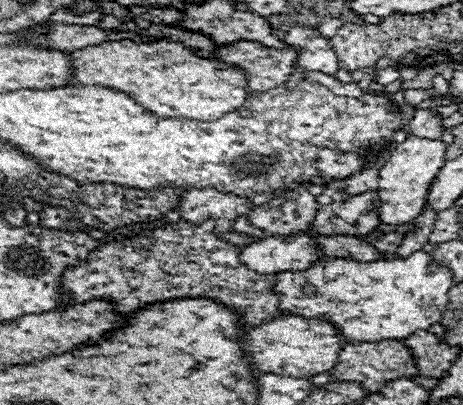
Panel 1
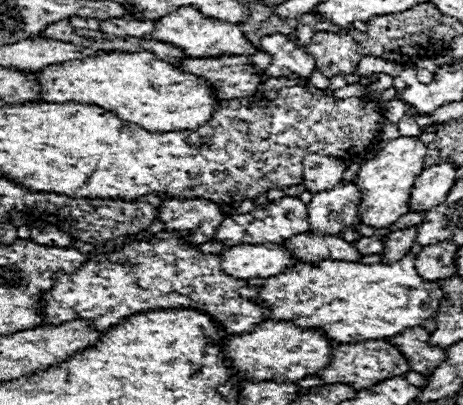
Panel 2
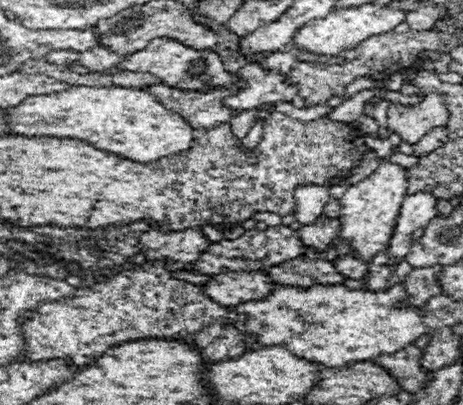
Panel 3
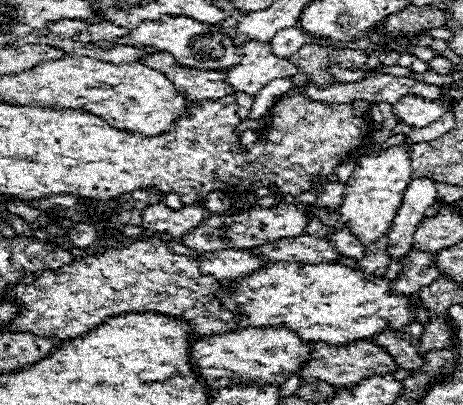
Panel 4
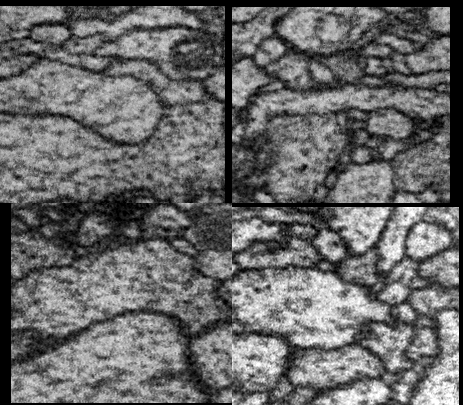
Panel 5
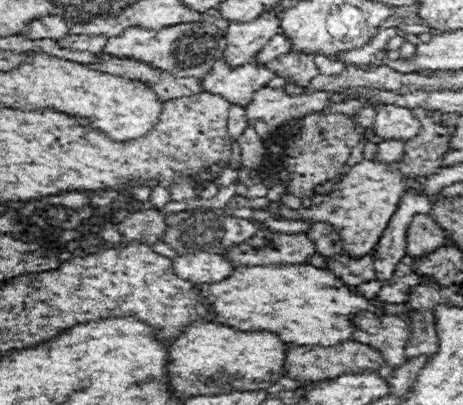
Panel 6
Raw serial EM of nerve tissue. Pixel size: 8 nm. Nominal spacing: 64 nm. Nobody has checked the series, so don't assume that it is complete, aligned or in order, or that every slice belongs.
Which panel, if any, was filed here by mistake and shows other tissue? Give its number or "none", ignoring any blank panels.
none

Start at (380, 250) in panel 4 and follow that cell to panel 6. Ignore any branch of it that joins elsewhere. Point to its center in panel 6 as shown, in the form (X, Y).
(353, 272)

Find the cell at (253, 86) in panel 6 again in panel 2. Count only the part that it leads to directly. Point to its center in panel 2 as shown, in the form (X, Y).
(287, 60)

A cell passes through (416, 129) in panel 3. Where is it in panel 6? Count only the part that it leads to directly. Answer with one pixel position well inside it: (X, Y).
(394, 123)

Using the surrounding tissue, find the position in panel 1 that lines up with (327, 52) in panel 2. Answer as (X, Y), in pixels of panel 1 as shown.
(344, 50)

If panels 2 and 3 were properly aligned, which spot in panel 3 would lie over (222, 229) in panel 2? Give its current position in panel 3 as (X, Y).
(214, 255)

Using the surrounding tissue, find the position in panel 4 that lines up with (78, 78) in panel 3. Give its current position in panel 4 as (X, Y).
(91, 48)

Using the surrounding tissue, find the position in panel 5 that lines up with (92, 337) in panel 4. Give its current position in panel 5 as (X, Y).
(103, 334)

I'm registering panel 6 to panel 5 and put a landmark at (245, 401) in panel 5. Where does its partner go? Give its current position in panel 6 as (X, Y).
(250, 397)

